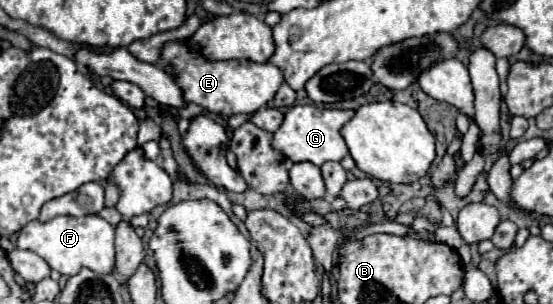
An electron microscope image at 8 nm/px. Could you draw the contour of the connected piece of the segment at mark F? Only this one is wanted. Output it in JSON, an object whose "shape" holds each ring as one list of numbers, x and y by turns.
{"shape":[[98,215,54,217,44,223,30,221,18,231,16,247,40,255,50,265,50,269,56,269,66,277,80,271,80,267,88,267,100,273,110,273,114,267,114,229]]}

